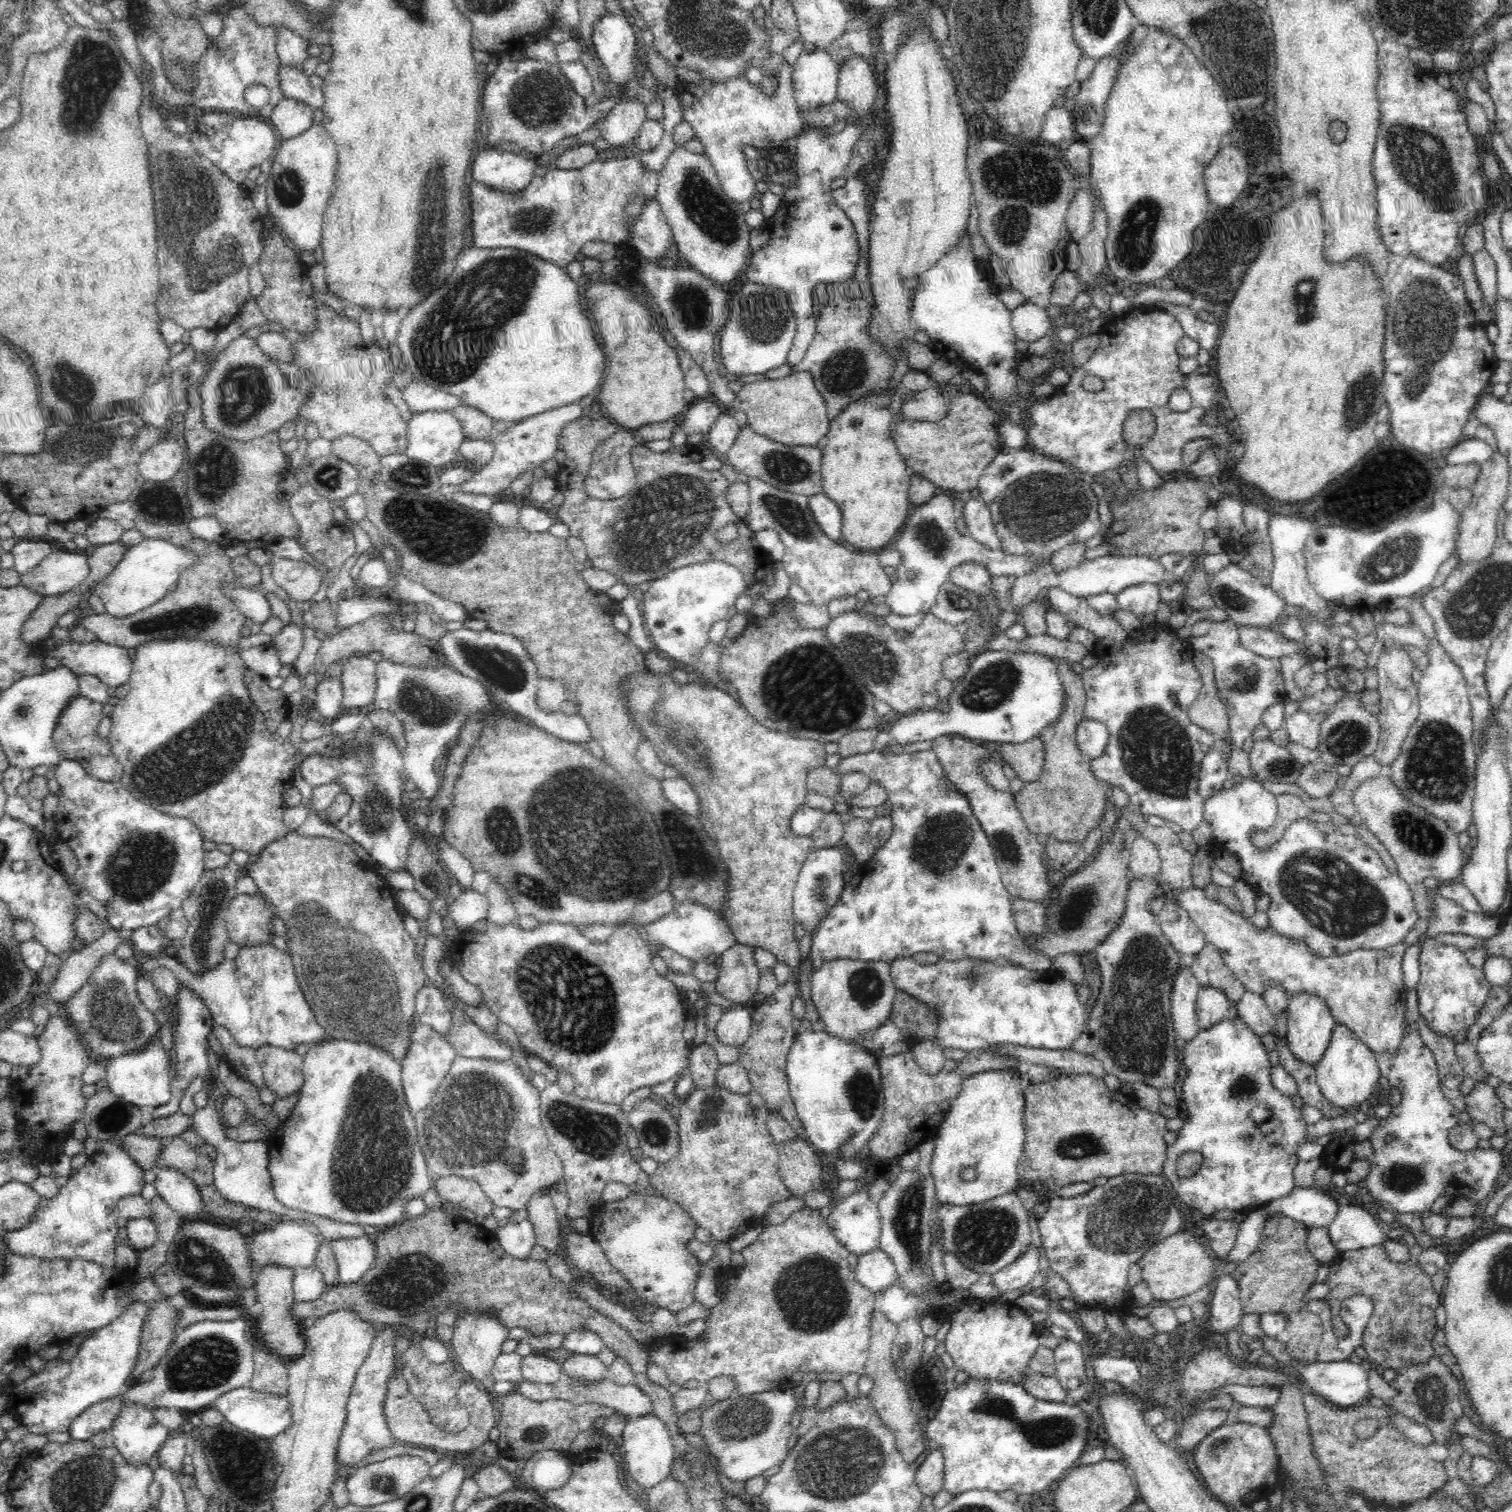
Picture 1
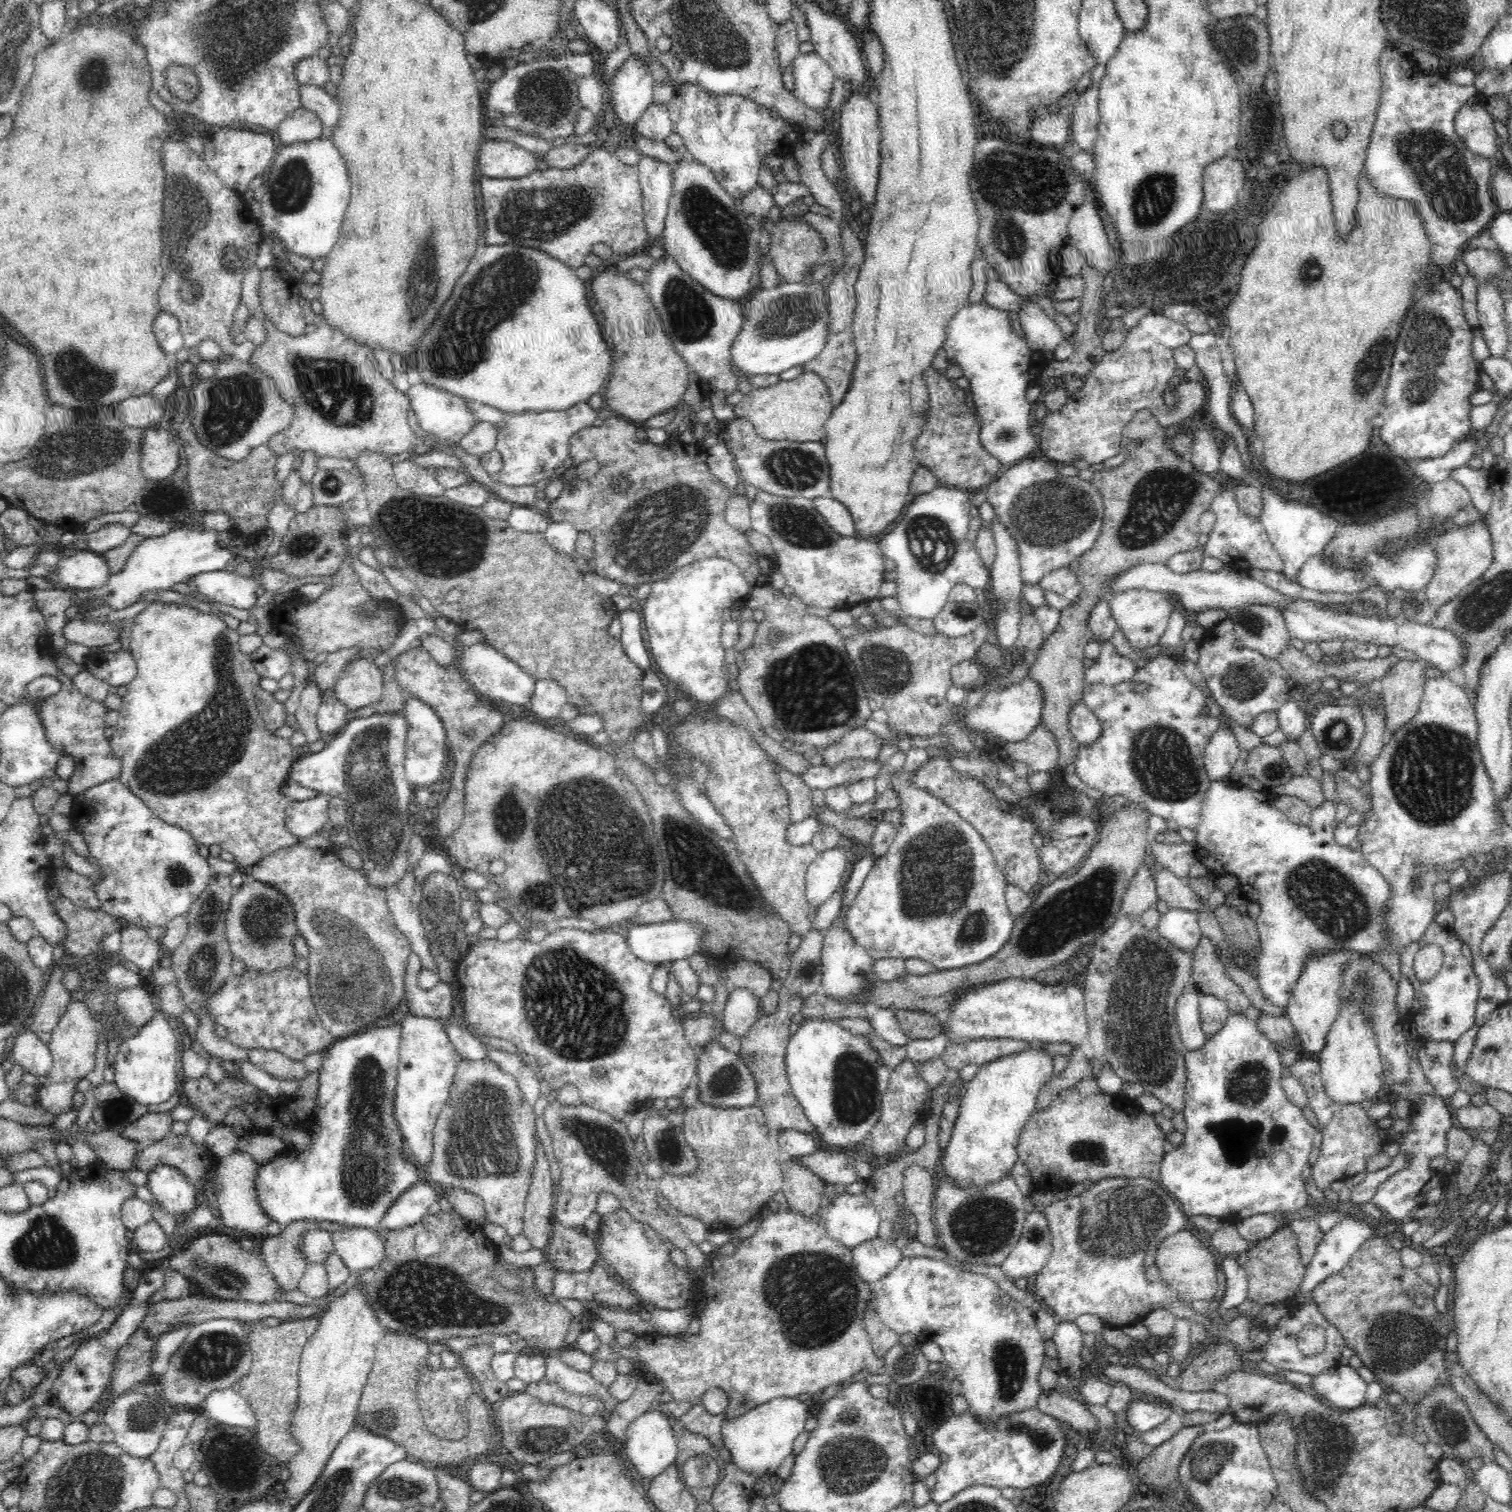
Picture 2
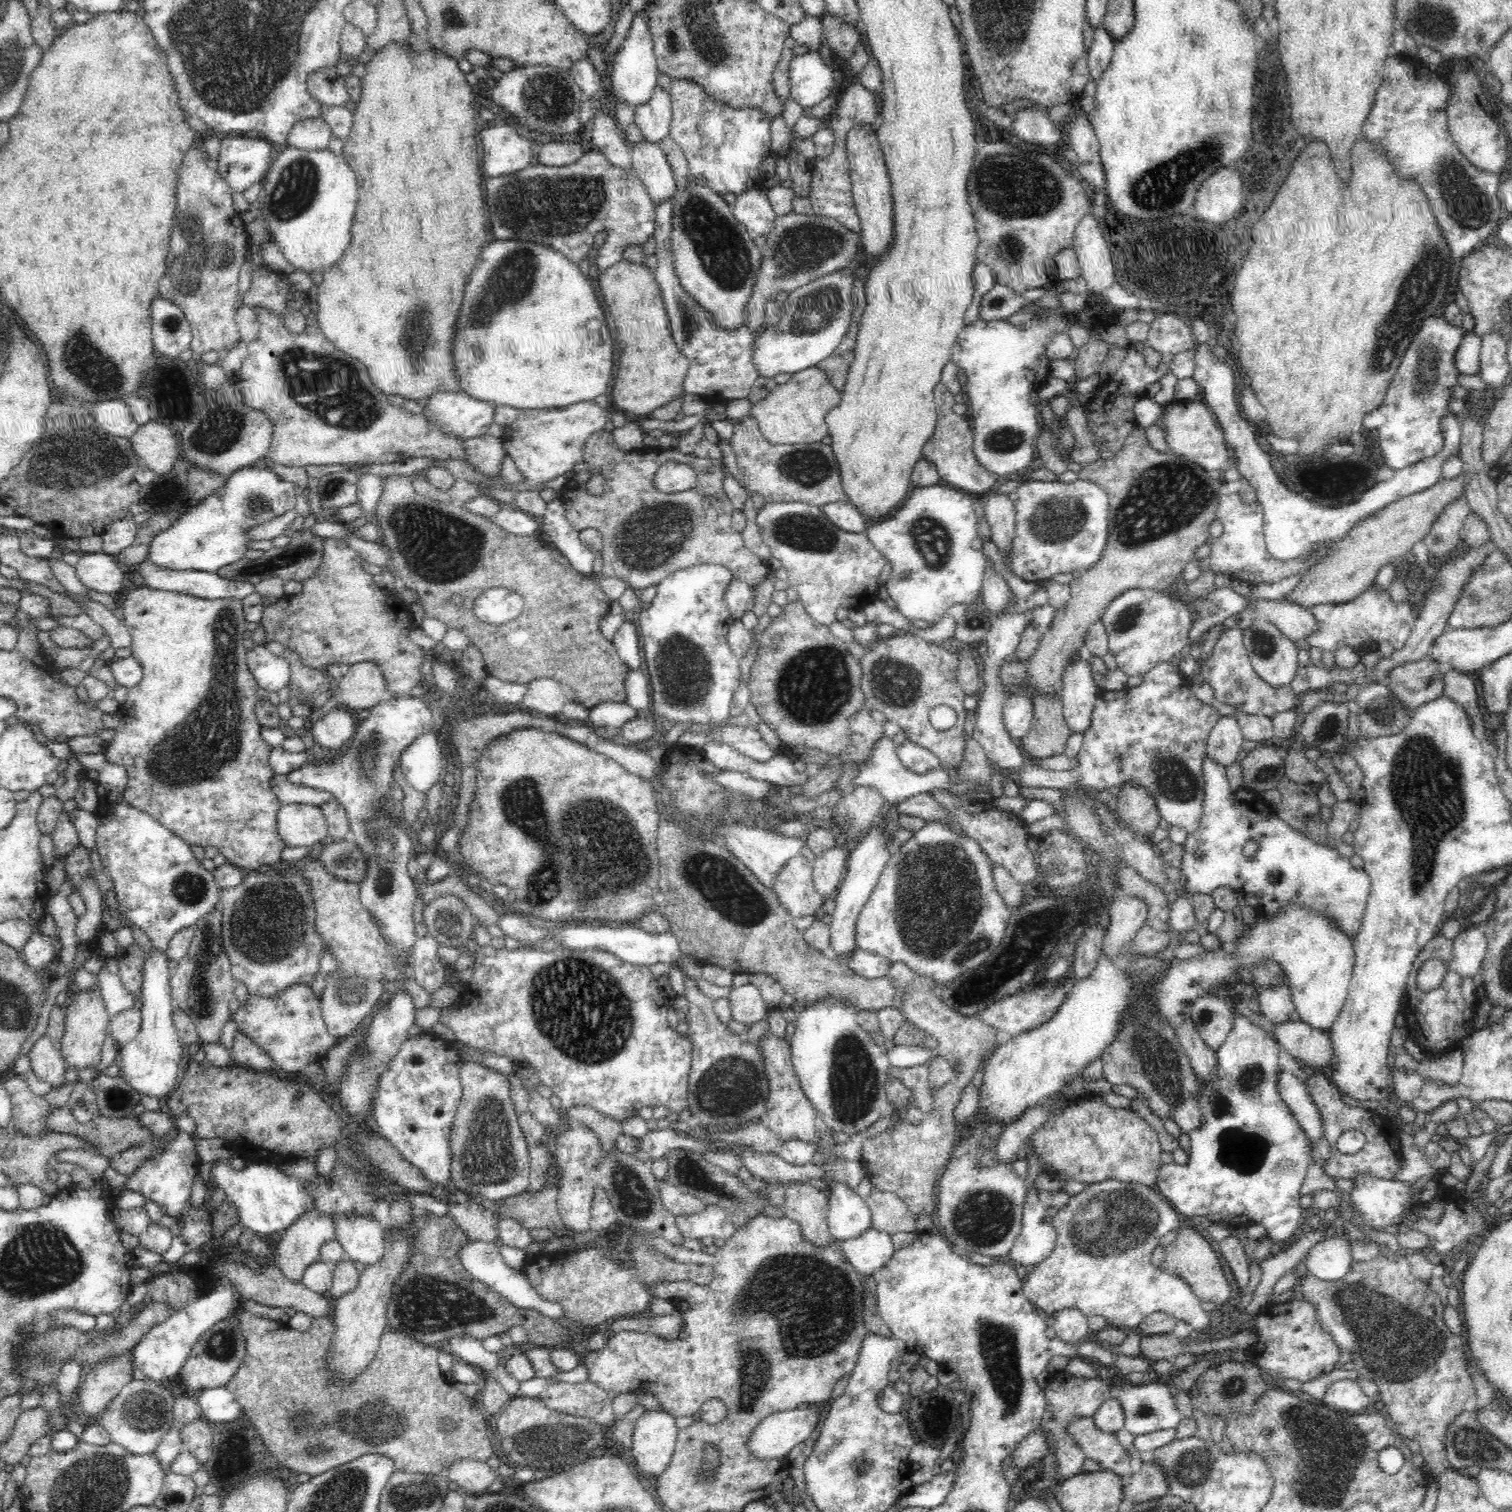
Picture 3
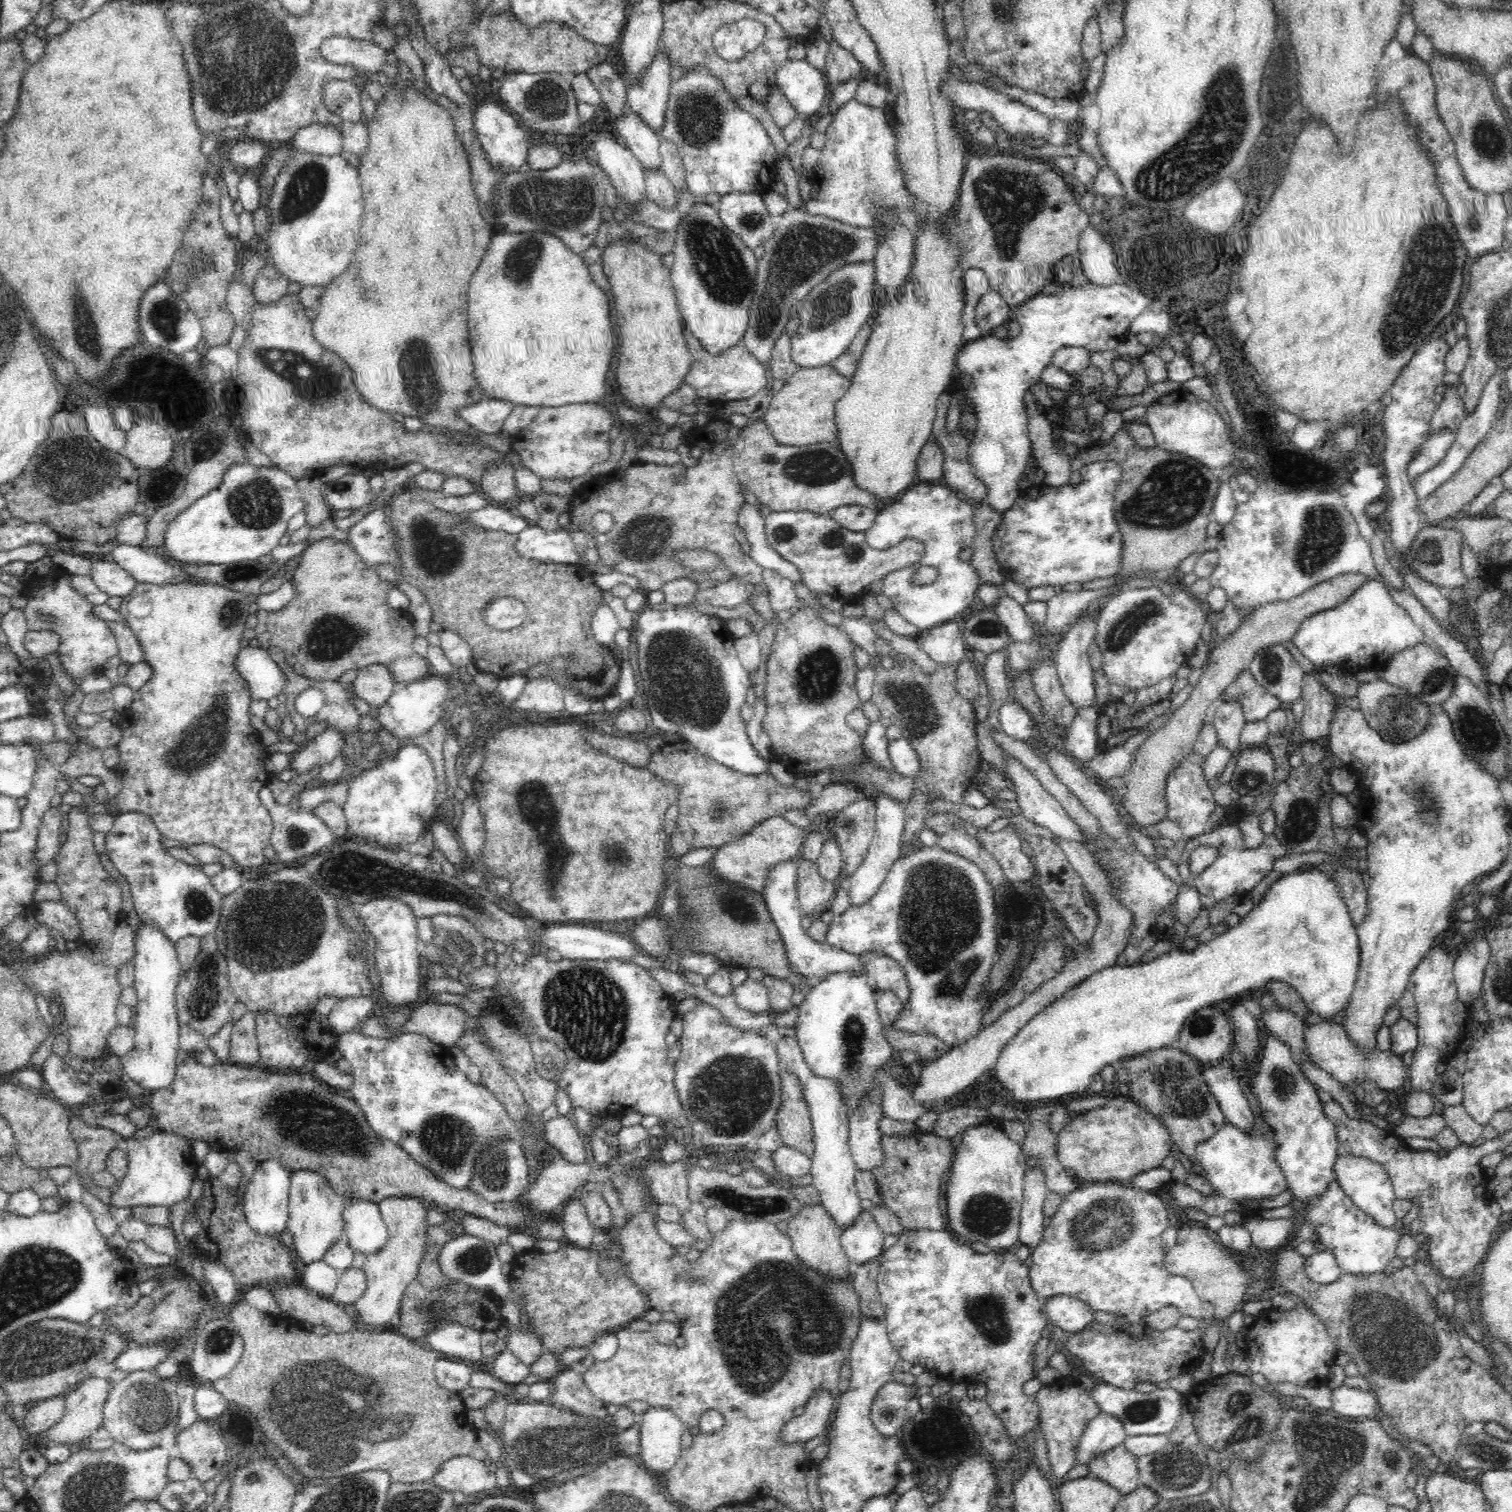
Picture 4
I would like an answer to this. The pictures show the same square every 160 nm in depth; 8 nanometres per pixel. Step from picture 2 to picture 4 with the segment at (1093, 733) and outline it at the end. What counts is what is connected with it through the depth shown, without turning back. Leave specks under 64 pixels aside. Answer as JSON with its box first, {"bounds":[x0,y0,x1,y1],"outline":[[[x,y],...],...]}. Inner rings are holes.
{"bounds":[1056,618,1097,712],"outline":[[[1082,618],[1082,620],[1076,621],[1068,629],[1065,637],[1059,642],[1058,654],[1056,655],[1058,678],[1062,683],[1066,698],[1076,707],[1076,712],[1082,707],[1096,704],[1094,697],[1094,670],[1090,666],[1088,654],[1088,646],[1090,646],[1092,638],[1095,638],[1096,633],[1097,621],[1091,620],[1091,618]]]}

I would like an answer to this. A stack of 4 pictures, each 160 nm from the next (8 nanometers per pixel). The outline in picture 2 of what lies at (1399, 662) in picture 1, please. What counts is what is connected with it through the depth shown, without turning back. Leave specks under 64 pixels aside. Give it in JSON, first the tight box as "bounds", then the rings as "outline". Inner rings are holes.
{"bounds":[1381,659,1428,742],"outline":[[[1399,659],[1398,662],[1394,662],[1392,666],[1389,667],[1389,670],[1381,676],[1381,702],[1384,705],[1386,724],[1385,742],[1388,742],[1389,737],[1406,726],[1417,713],[1424,694],[1424,682],[1426,682],[1428,678],[1426,673],[1424,673],[1427,665],[1428,664],[1422,664],[1422,662],[1418,662],[1417,660],[1407,661]]]}

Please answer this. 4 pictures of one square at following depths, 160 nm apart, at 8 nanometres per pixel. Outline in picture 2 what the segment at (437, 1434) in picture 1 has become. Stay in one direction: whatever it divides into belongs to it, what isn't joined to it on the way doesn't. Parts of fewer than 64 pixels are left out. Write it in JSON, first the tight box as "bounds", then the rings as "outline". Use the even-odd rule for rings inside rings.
{"bounds":[353,1332,492,1471],"outline":[[[391,1332],[383,1337],[376,1346],[375,1361],[357,1406],[353,1422],[358,1419],[371,1430],[386,1435],[392,1442],[405,1448],[407,1458],[424,1462],[433,1469],[449,1467],[460,1471],[465,1461],[479,1454],[491,1452],[492,1424],[490,1412],[492,1406],[480,1394],[472,1393],[465,1405],[469,1431],[460,1440],[444,1440],[432,1434],[425,1426],[421,1406],[416,1394],[417,1367],[428,1365],[433,1345],[409,1334]]]}

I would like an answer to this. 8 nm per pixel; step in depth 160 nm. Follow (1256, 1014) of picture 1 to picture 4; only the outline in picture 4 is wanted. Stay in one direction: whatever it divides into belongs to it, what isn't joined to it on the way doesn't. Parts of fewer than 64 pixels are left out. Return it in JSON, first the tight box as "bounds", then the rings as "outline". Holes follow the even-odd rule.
{"bounds":[1304,1021,1408,1091],"outline":[[[1323,1021],[1314,1025],[1310,1024],[1304,1030],[1304,1039],[1306,1039],[1308,1055],[1312,1057],[1314,1064],[1346,1085],[1353,1082],[1354,1079],[1372,1077],[1384,1090],[1392,1091],[1400,1090],[1408,1078],[1408,1068],[1404,1066],[1400,1055],[1392,1051],[1379,1050],[1379,1052],[1370,1052],[1368,1058],[1365,1058],[1353,1048],[1353,1044],[1349,1042],[1348,1036],[1345,1036],[1344,1028],[1341,1028],[1340,1023]]]}

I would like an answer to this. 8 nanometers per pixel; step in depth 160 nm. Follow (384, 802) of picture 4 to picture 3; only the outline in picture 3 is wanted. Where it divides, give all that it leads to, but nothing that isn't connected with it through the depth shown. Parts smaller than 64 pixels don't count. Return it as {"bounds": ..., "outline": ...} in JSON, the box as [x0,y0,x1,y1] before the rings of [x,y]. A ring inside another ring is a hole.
{"bounds":[400,730,445,795],"outline":[[[428,730],[428,732],[420,734],[402,754],[400,758],[402,773],[414,790],[427,795],[428,790],[431,790],[432,786],[438,782],[438,778],[445,775],[442,763],[443,747],[443,738],[437,732]]]}

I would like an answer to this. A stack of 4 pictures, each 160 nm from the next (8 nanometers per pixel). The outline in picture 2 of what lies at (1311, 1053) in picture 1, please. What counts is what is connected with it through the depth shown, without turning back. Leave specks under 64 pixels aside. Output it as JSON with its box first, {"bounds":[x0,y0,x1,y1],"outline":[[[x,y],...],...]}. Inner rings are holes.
{"bounds":[1286,951,1362,1052],"outline":[[[1353,951],[1328,952],[1316,958],[1310,958],[1303,966],[1298,982],[1293,987],[1286,1016],[1293,1024],[1297,1042],[1308,1052],[1320,1052],[1325,1045],[1328,1031],[1340,1013],[1342,1001],[1337,988],[1341,985],[1341,970],[1354,957],[1362,954]]]}

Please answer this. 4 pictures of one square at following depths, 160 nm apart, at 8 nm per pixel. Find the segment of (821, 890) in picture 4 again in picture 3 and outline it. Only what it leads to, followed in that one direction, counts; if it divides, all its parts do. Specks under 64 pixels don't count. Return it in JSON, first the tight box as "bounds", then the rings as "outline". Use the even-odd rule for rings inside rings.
{"bounds":[771,846,826,919],"outline":[[[804,846],[771,880],[773,892],[795,919],[816,915],[826,899],[813,888],[812,876],[816,858],[816,854]]]}

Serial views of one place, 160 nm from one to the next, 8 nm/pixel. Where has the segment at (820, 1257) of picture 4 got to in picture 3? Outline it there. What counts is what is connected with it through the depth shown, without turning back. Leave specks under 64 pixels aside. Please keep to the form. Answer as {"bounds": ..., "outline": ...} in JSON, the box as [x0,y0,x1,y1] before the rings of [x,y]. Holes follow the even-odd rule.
{"bounds":[782,1179,835,1246],"outline":[[[798,1179],[784,1185],[785,1201],[782,1207],[786,1218],[795,1220],[803,1228],[804,1239],[815,1246],[826,1246],[835,1239],[827,1224],[828,1198],[820,1188]]]}

